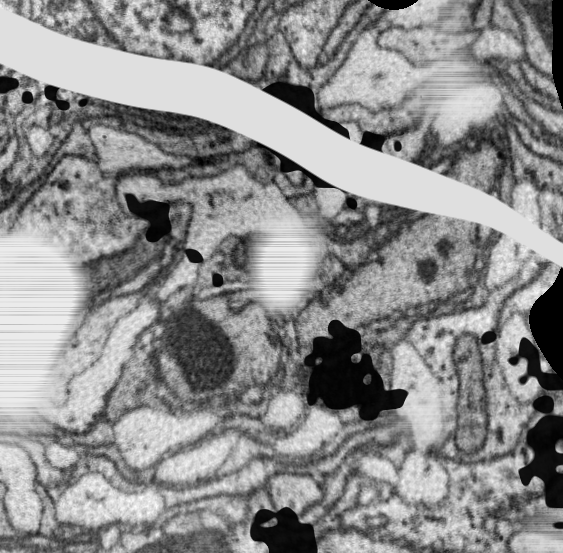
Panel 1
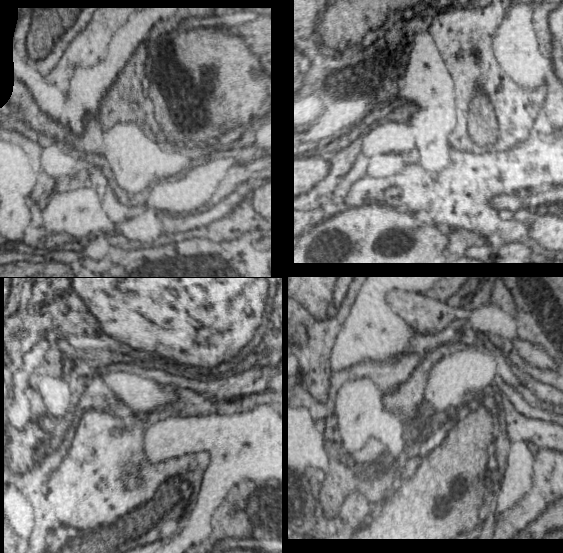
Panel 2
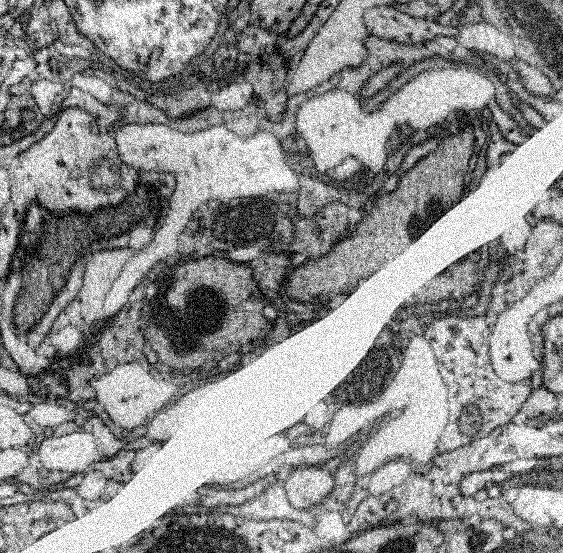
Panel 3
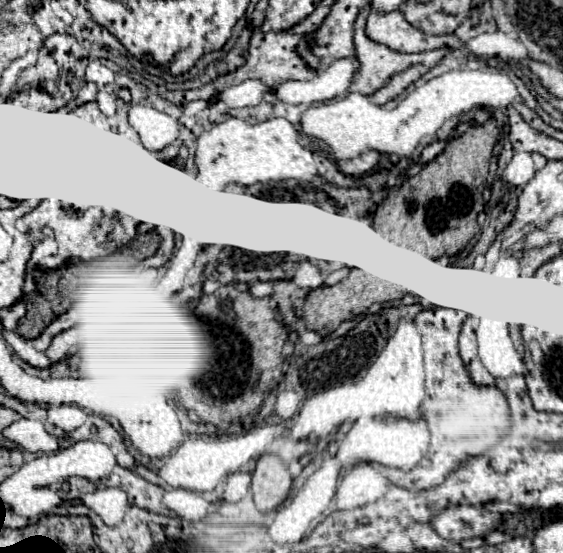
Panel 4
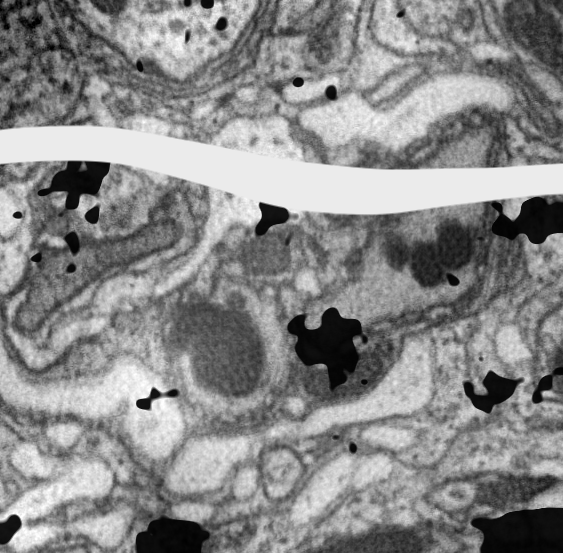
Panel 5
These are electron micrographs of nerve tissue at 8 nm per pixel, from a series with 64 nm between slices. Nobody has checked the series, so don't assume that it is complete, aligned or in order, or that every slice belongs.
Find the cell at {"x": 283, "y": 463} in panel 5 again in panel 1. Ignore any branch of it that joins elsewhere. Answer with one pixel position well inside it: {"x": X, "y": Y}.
{"x": 291, "y": 495}

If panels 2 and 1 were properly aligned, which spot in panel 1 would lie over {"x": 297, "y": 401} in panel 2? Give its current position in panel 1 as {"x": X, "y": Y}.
{"x": 268, "y": 177}

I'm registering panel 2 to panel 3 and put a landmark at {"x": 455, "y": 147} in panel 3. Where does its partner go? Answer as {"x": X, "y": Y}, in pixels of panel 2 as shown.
{"x": 473, "y": 420}

